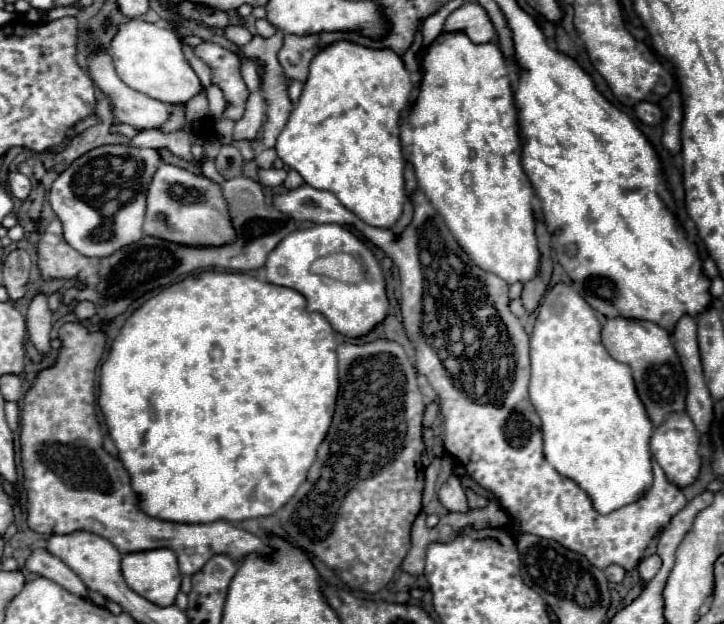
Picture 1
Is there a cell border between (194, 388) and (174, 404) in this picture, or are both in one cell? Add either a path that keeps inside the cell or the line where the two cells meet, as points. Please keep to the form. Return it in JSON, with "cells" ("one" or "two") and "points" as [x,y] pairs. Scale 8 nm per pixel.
{"cells":"one","points":[[184,398]]}

